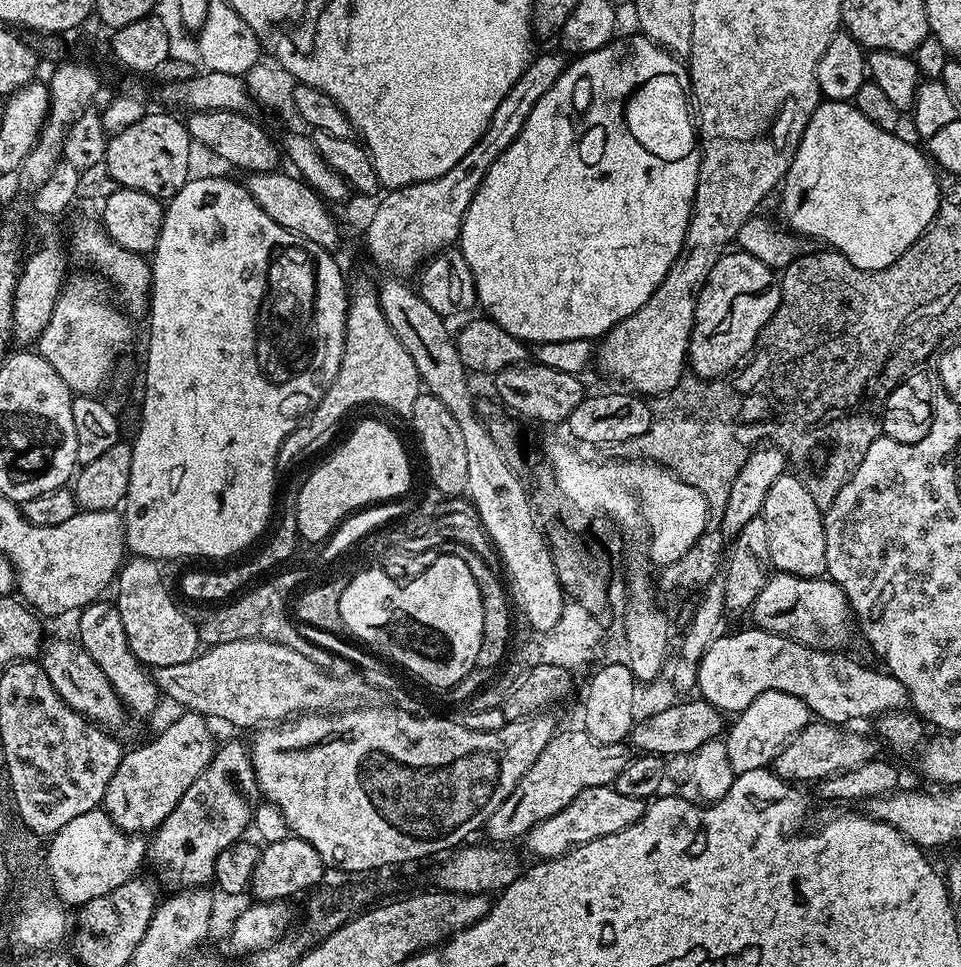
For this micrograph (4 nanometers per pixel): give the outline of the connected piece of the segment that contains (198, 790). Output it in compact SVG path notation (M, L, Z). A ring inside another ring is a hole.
M228 740L224 745L213 751L210 762L194 782L190 782L190 790L182 794L178 806L160 824L155 832L151 833L148 840L147 863L152 864L154 871L160 875L164 884L169 884L169 889L202 888L211 885L214 880L214 862L218 862L218 854L226 850L226 846L241 839L244 832L249 831L254 820L254 803L252 804L252 792L257 791L256 775L252 765L252 754L247 743L240 740Z

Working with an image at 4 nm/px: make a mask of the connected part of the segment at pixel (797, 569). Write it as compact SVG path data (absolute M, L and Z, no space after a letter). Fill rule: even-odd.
M790 475L780 476L766 495L762 515L770 537L768 559L776 572L789 572L795 576L824 576L828 567L822 509L809 492L809 485Z

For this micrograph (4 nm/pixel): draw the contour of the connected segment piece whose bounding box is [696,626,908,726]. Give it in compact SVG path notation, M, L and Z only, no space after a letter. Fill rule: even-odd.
M755 626L747 627L741 632L729 631L711 642L697 668L699 695L720 712L739 714L758 698L758 694L781 692L802 698L813 717L828 724L848 726L851 720L871 721L884 712L894 712L908 704L906 686L887 670L867 668L848 656L840 656L844 654L836 650L811 648Z

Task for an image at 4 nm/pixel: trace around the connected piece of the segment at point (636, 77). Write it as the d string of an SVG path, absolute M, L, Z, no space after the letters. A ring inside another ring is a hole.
M635 34L636 36L624 36L613 38L606 46L602 46L593 52L585 52L577 55L576 60L567 65L564 73L556 79L554 86L550 86L550 90L546 90L546 94L542 94L542 98L538 98L536 104L544 104L544 116L536 116L534 110L530 110L530 118L526 118L526 126L522 130L522 134L518 134L518 138L514 138L514 142L502 154L502 158L498 158L498 162L494 162L494 166L490 166L490 170L486 174L486 178L482 182L482 186L478 186L478 190L474 194L474 198L470 202L470 206L466 210L466 218L460 227L460 239L458 241L458 251L464 255L466 262L470 266L470 270L474 274L474 282L476 283L476 298L479 307L485 308L487 319L493 320L498 326L502 326L502 330L506 330L506 334L510 334L514 338L527 342L529 345L545 344L546 342L566 342L567 340L590 340L595 341L597 338L603 338L607 332L612 329L618 322L622 322L626 318L630 318L630 314L634 314L634 310L638 310L650 298L650 294L654 294L654 290L658 290L658 286L662 282L662 278L666 278L666 274L670 270L670 266L674 266L674 262L678 258L678 254L684 245L686 238L686 230L688 223L692 217L692 203L694 202L694 194L698 186L698 174L700 173L700 149L698 147L698 128L694 123L694 112L690 107L690 96L686 89L689 87L687 67L677 57L673 56L664 48L660 48L652 40L643 34ZM548 112L552 112L552 116L556 116L556 124L548 124Z

